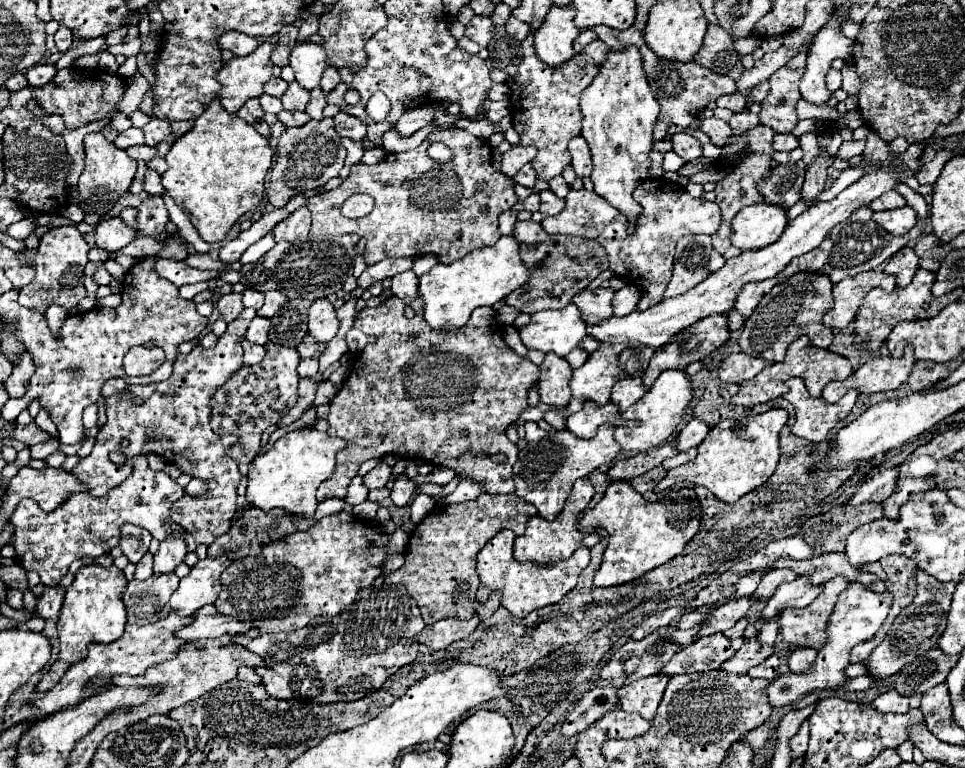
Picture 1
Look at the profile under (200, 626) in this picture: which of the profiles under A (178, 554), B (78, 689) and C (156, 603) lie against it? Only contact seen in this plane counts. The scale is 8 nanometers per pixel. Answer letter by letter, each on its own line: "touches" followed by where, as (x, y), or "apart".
A: apart
B: touches (181, 628)
C: apart

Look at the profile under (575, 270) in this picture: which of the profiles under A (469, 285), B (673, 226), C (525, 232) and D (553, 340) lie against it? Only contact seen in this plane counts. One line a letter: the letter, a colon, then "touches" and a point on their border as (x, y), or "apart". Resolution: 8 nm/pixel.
A: touches (526, 267)
B: touches (587, 238)
C: touches (534, 242)
D: touches (551, 309)

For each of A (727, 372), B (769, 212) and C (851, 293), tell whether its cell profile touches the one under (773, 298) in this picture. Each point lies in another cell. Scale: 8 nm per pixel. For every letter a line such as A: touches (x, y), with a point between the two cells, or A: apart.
A: touches (755, 356)
B: apart
C: touches (829, 310)

